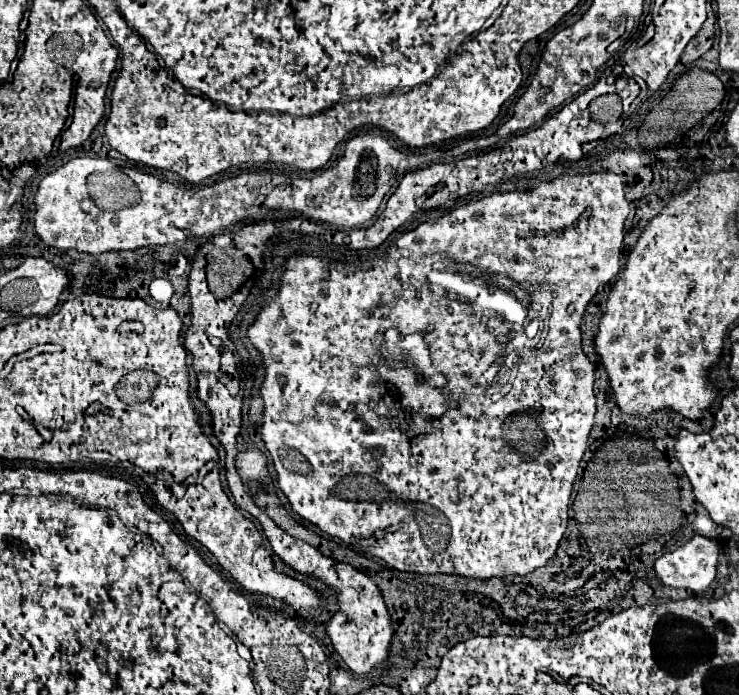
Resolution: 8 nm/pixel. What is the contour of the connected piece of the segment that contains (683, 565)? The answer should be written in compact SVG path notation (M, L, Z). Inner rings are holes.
M692 536L674 552L654 562L654 572L670 588L704 592L716 576L718 546L706 536Z

